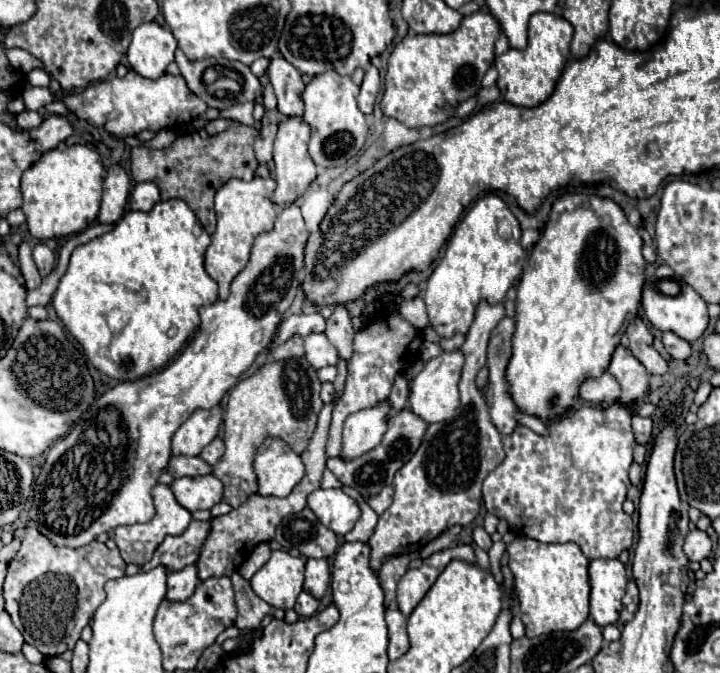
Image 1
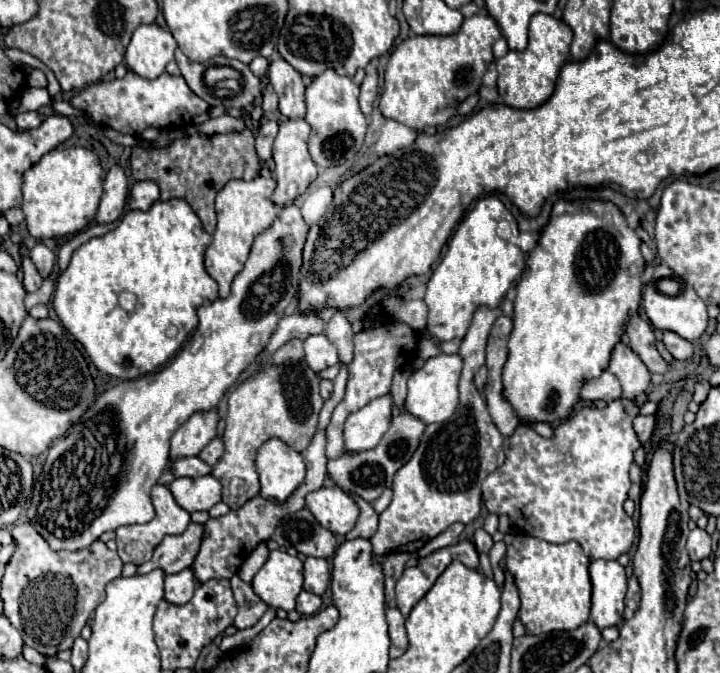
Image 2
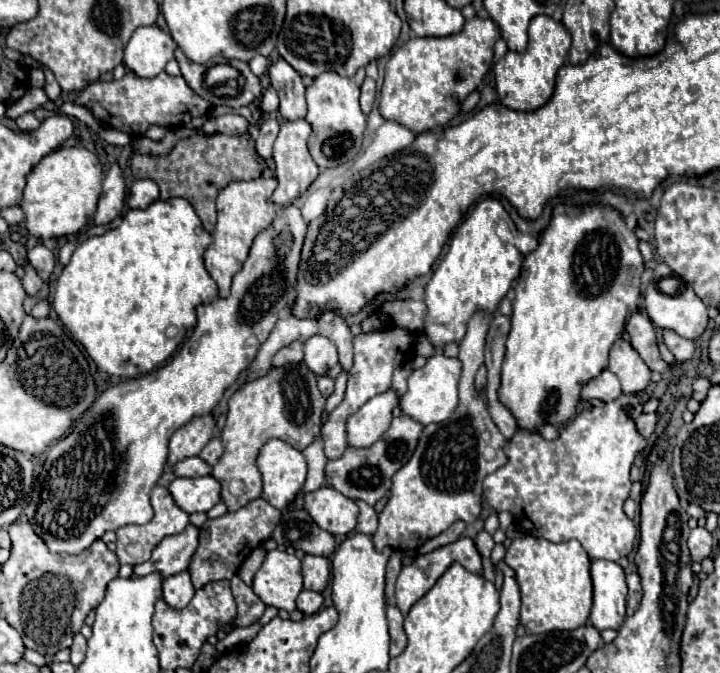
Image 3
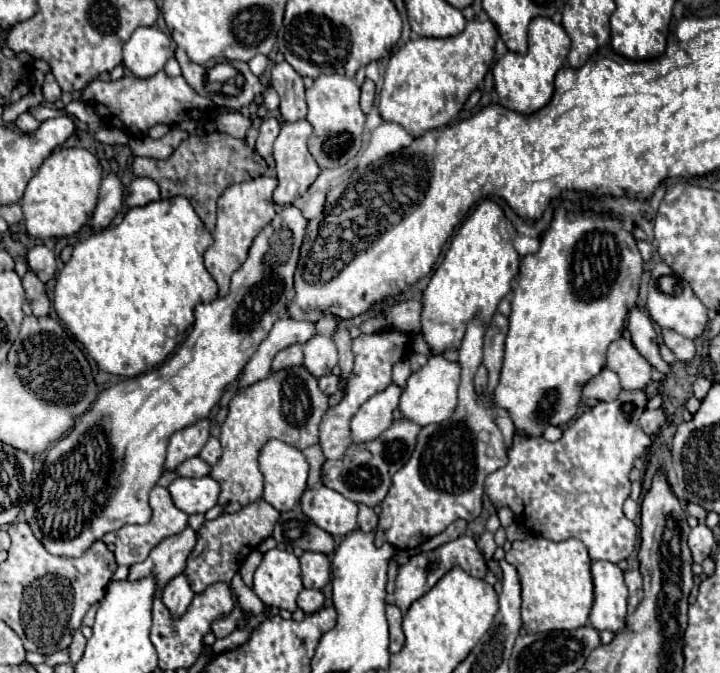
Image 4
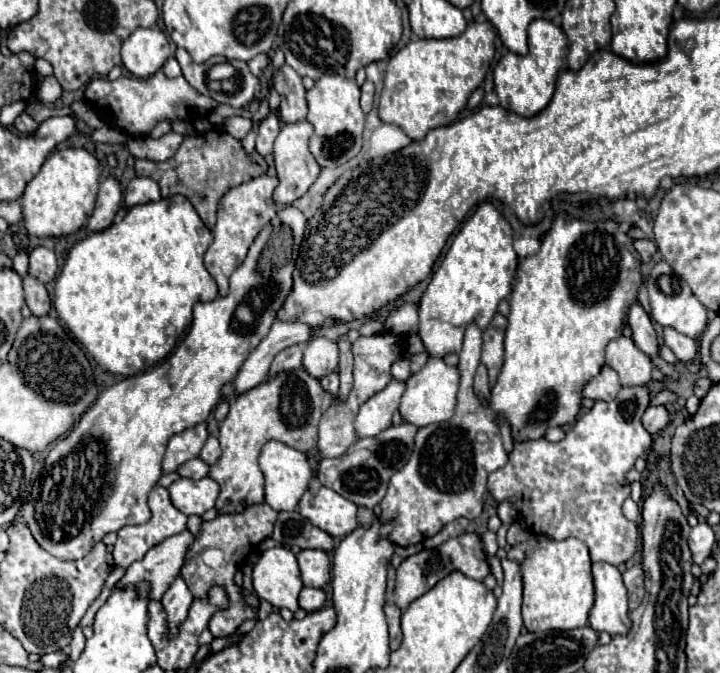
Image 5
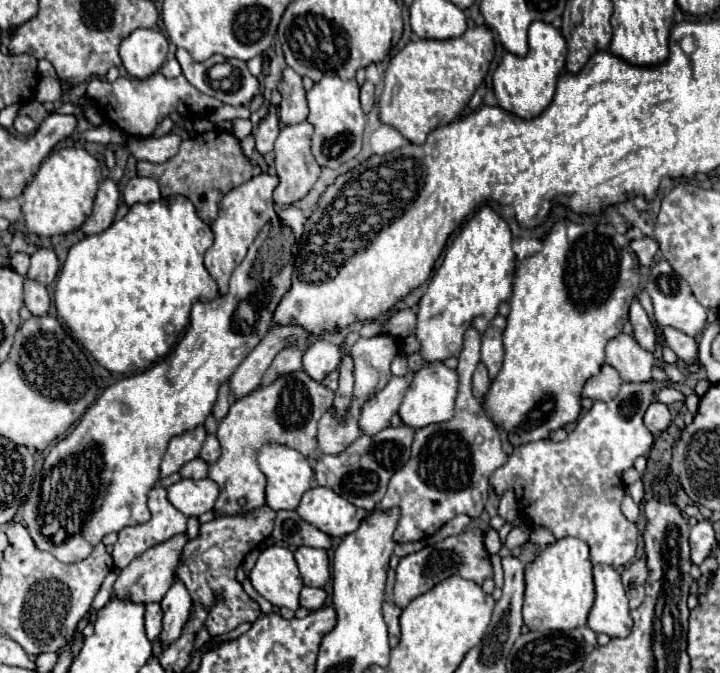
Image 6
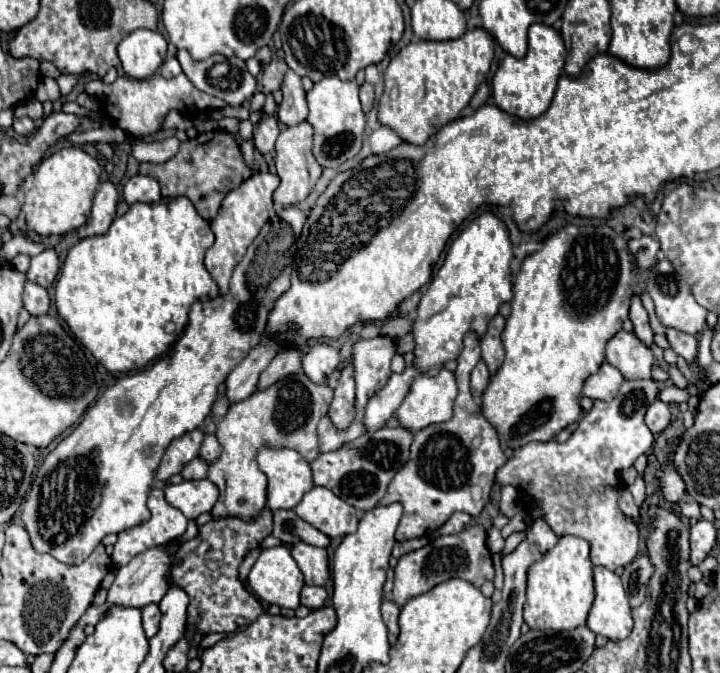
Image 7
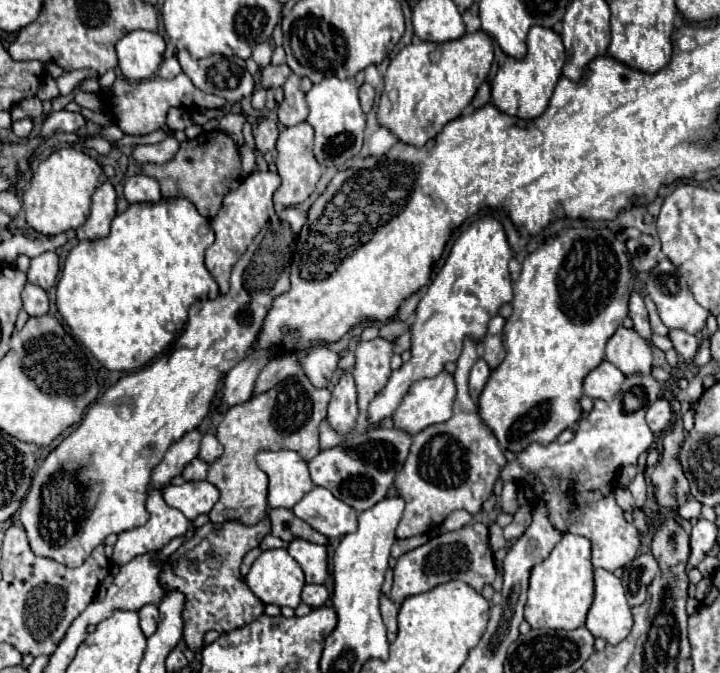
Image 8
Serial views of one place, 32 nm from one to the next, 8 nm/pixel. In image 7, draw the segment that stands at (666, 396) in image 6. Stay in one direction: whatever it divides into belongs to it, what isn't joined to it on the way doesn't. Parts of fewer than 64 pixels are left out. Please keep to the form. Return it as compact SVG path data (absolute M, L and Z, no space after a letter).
M699 381L689 386L687 389L676 388L676 386L666 386L666 388L660 390L658 398L660 398L662 402L666 402L666 404L672 404L672 402L686 402L686 400L692 396L700 396L698 384Z

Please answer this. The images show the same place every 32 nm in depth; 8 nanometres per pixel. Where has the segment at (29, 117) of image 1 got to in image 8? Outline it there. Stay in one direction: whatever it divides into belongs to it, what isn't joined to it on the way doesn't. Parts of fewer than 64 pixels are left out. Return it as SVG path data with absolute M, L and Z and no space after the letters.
M30 118L16 120L16 122L12 124L12 130L14 130L14 134L16 134L16 136L20 136L20 138L26 138L26 136L30 134L30 130L32 130L32 120L30 120Z

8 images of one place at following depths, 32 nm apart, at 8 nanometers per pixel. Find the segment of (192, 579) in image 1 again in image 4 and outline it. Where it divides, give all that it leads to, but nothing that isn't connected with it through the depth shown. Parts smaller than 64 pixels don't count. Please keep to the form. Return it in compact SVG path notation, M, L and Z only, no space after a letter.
M186 574L174 576L162 590L162 600L174 616L184 614L188 604L192 602L192 598L194 598L194 592L190 588L190 582L188 582Z

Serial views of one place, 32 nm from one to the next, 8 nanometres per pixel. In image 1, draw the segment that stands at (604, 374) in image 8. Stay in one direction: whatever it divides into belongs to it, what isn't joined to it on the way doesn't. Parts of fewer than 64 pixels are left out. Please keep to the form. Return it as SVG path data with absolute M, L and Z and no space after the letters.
M604 372L600 378L588 378L580 384L580 398L592 404L602 404L602 402L616 402L620 396L620 386L616 378L608 372Z

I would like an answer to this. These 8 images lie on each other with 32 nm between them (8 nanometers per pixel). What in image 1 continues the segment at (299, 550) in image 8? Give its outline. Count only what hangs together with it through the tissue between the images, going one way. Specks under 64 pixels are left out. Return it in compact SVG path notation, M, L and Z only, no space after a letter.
M308 560L306 562L306 580L304 580L304 592L312 594L314 598L322 598L330 584L330 568L328 562L322 560Z

